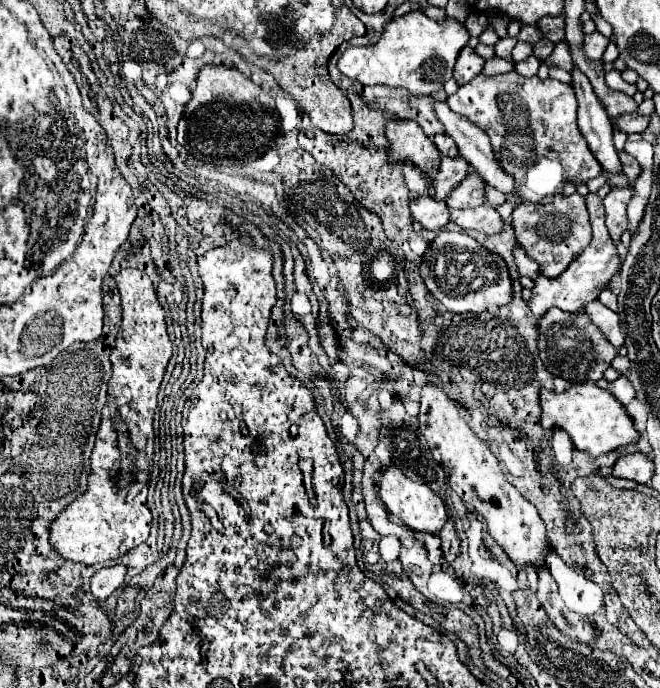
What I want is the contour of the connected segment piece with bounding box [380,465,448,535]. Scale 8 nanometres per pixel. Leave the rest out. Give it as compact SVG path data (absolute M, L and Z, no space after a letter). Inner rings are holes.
M388 467L382 475L380 481L380 499L384 501L386 509L400 517L400 521L404 525L408 525L414 531L422 531L422 533L430 533L430 535L438 535L440 529L444 527L444 523L448 521L448 513L444 507L444 501L426 485L410 481L398 467Z

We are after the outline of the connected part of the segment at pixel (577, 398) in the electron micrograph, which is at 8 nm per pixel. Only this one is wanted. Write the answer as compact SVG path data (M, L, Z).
M596 383L572 385L564 393L554 393L554 391L542 389L540 405L542 405L540 425L544 429L560 427L560 429L568 431L576 449L580 449L592 457L638 443L638 439L640 439L626 407L608 389L600 389Z

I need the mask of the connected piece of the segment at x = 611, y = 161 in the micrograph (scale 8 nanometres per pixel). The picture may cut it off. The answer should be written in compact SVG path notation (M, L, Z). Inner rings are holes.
M572 69L572 89L578 99L578 127L594 153L600 161L602 169L608 173L622 173L622 163L618 159L618 151L612 141L612 125L606 117L606 111L598 97L592 91L588 77L580 69Z

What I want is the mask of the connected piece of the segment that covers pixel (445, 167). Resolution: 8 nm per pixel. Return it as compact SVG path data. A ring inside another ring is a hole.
M442 157L438 173L432 177L436 199L446 199L448 193L470 173L470 163L464 157Z

